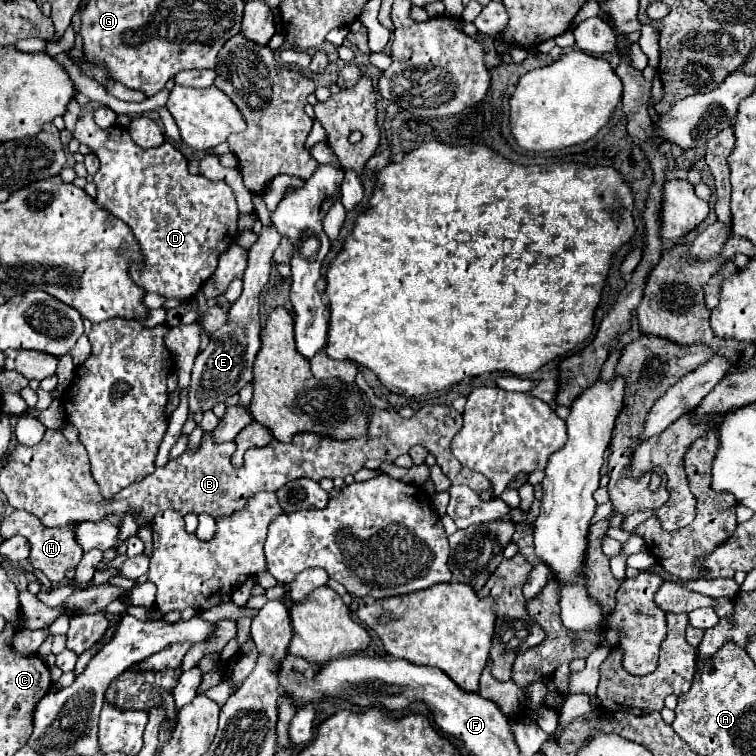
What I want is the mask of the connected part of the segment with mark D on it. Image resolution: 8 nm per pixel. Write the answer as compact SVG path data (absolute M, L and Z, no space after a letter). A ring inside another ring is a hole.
M88 110L78 120L74 128L74 138L80 144L86 144L100 160L100 170L94 174L94 184L98 188L96 202L104 206L110 214L124 220L140 242L146 268L130 268L134 282L146 292L158 292L166 298L192 298L196 290L214 274L220 254L232 242L236 242L236 222L240 212L232 188L224 180L214 182L202 174L190 174L186 156L174 144L162 144L158 148L144 150L132 142L132 136L126 128L96 128L94 110Z

